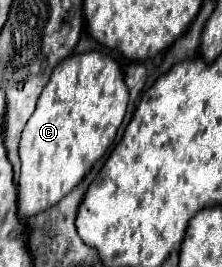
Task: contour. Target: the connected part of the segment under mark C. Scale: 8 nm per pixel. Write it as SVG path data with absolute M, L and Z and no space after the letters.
M96 51L70 55L54 69L20 139L20 217L32 217L46 211L84 179L92 165L114 143L126 105L128 87L112 57Z

